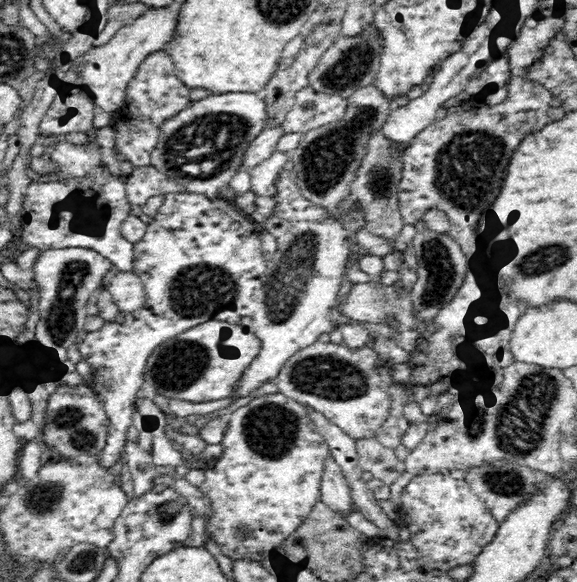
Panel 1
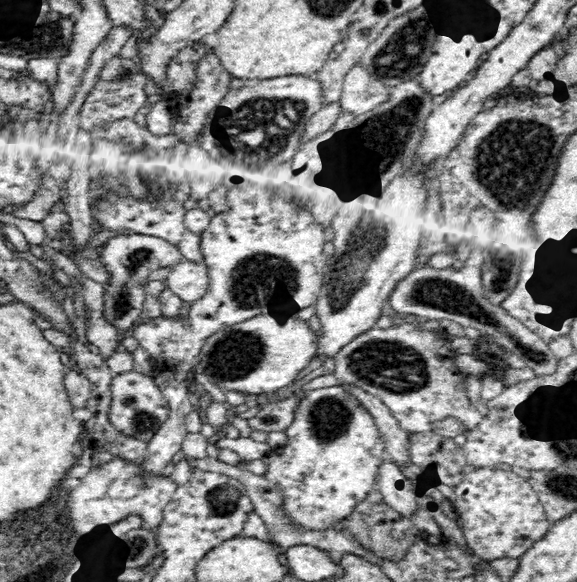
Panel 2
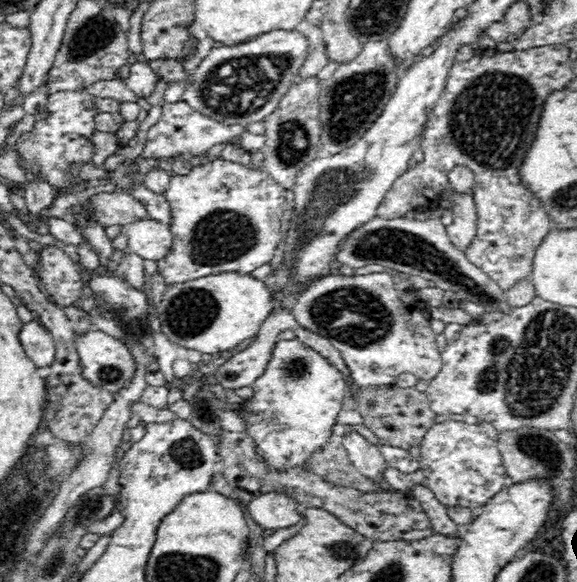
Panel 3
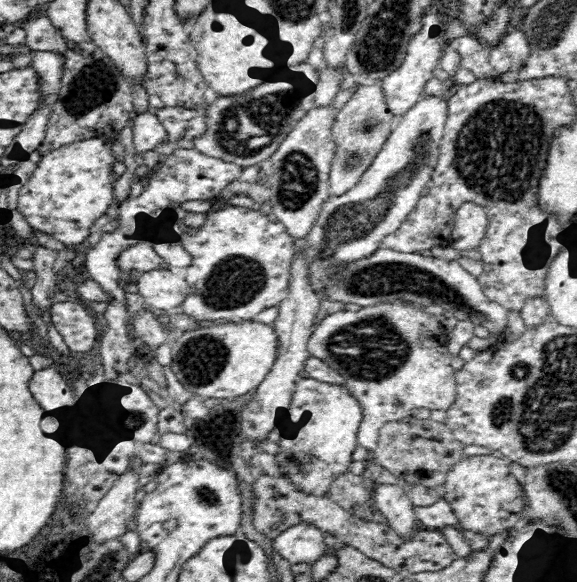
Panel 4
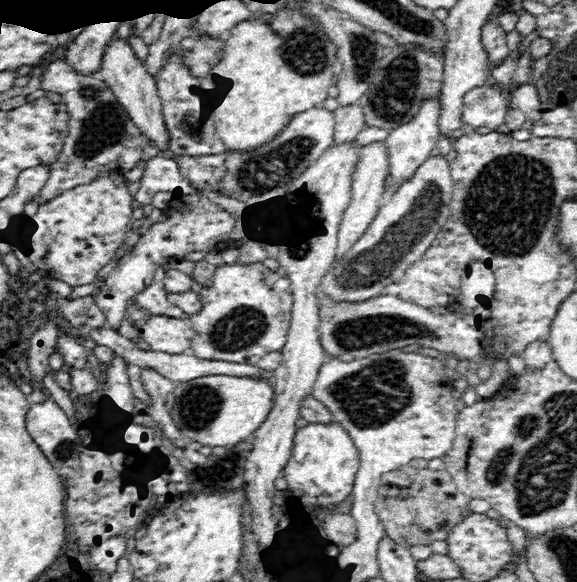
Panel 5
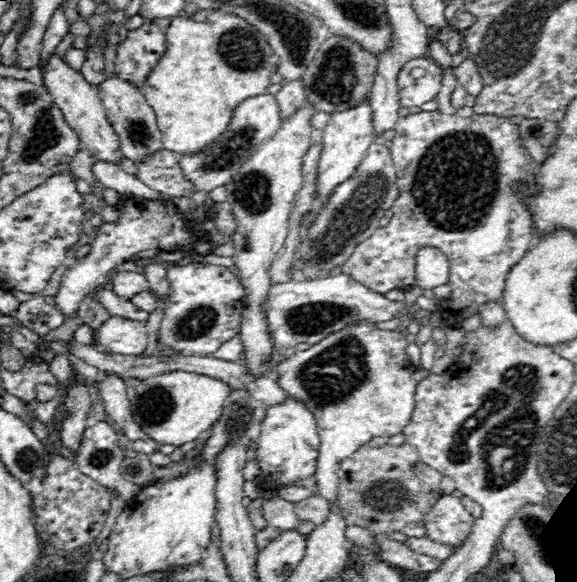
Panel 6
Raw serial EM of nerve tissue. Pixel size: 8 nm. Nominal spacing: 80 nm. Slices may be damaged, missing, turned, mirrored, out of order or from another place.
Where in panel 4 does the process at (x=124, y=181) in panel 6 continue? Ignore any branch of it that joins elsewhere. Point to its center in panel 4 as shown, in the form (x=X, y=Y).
(x=148, y=132)

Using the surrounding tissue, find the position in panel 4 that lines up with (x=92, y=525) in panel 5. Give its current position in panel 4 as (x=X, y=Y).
(x=95, y=485)

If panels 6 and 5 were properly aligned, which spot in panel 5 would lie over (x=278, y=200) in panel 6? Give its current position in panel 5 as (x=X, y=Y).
(x=332, y=213)

